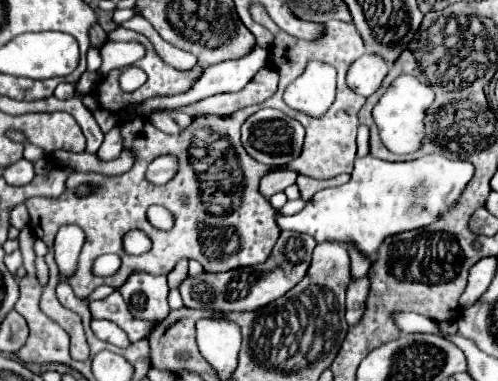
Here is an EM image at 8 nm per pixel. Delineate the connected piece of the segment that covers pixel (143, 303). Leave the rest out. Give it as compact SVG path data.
M136 272L120 288L128 310L138 320L148 320L152 324L166 320L168 316L168 284L166 276L154 276L146 272Z

